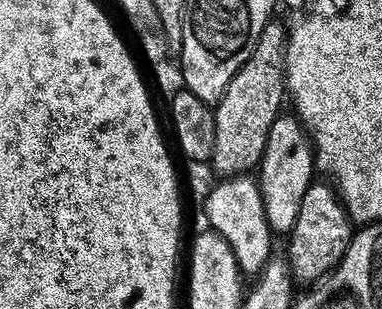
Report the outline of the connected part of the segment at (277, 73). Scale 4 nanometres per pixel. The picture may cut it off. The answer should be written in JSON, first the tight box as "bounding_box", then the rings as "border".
{"bounding_box":[209,22,287,178],"border":[[[277,22],[266,24],[248,62],[244,62],[244,66],[236,70],[232,82],[228,82],[226,93],[214,108],[216,140],[209,163],[214,164],[219,177],[233,178],[249,173],[262,162],[264,146],[268,142],[268,130],[283,111],[284,47],[287,35],[287,29],[282,29]]]}

